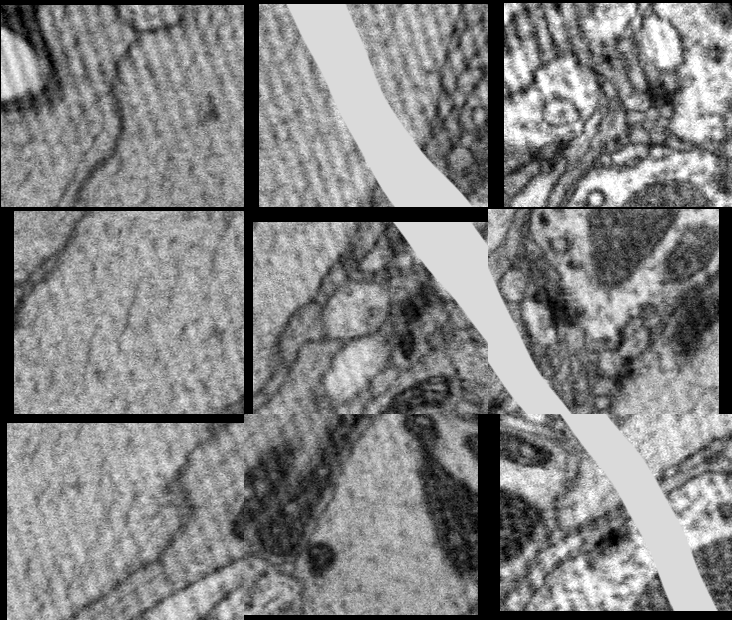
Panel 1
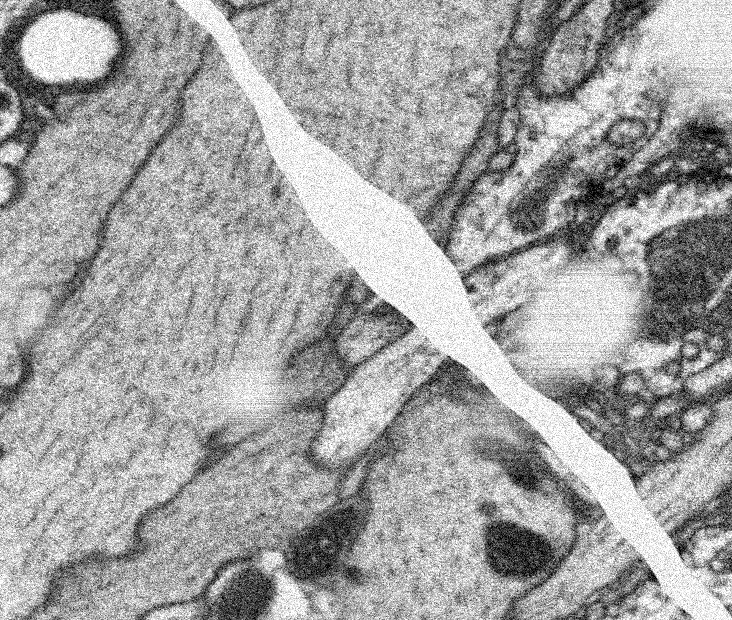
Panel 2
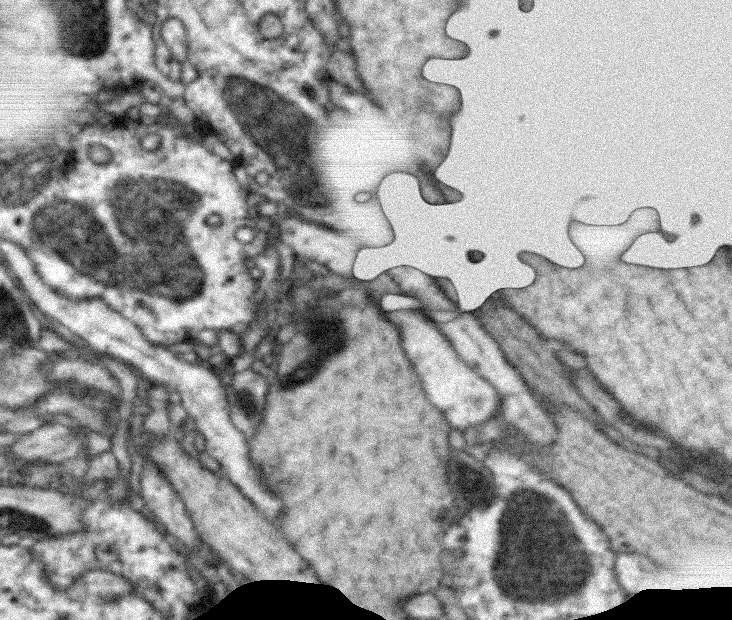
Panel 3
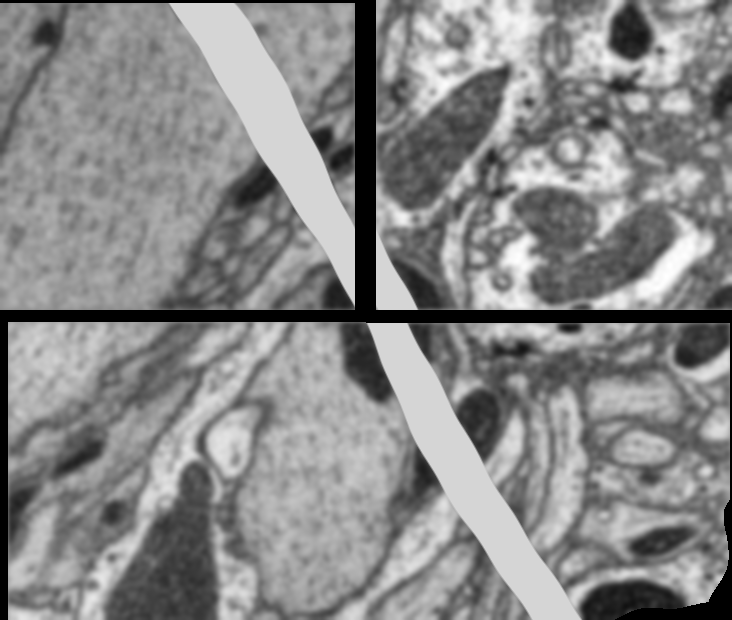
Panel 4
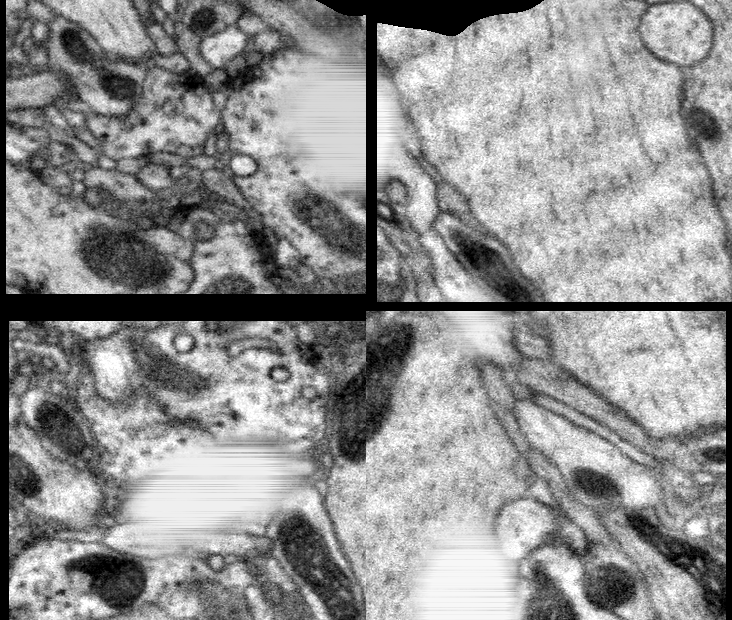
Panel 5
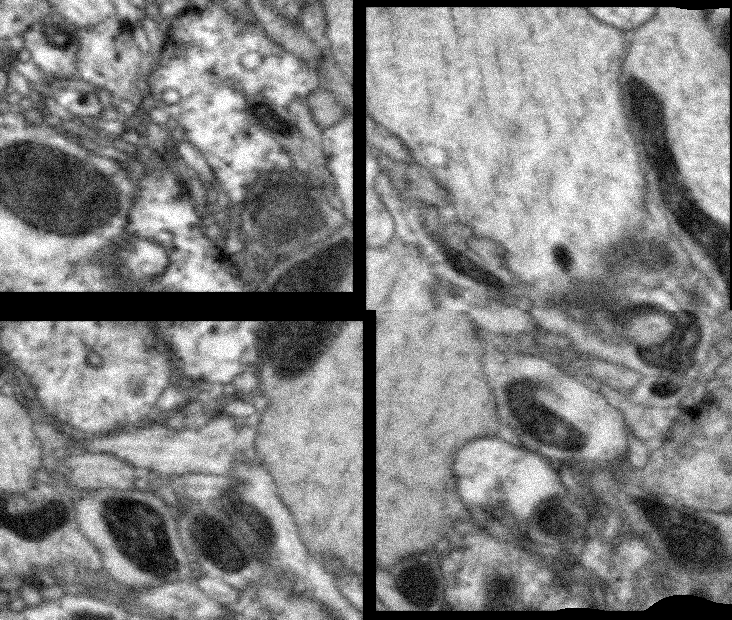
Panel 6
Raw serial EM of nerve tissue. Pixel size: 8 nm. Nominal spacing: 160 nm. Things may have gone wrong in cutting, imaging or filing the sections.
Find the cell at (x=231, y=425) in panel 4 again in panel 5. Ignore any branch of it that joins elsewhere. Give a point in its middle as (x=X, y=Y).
(x=524, y=524)

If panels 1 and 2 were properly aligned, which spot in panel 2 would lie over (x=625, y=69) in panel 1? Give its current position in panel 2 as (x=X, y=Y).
(x=683, y=95)

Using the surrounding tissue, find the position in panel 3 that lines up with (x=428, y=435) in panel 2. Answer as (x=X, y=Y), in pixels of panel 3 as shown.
(x=367, y=370)

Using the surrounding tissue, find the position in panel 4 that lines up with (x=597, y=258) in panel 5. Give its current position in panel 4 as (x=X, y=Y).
(x=129, y=192)

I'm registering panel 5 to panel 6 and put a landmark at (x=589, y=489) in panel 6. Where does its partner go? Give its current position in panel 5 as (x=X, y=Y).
(x=639, y=555)

